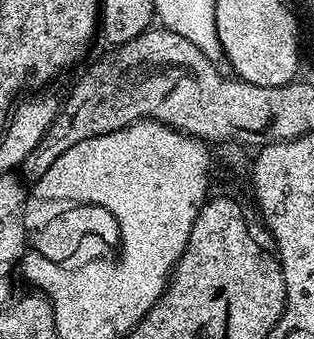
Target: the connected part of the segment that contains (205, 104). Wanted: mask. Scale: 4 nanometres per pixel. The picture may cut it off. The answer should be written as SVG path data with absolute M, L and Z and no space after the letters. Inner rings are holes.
M152 28L141 32L137 40L106 52L76 80L37 148L25 156L21 174L28 183L41 180L49 167L81 140L93 140L93 136L105 136L147 119L163 122L197 139L213 134L213 126L219 122L239 128L261 128L283 112L283 96L295 92L295 88L258 86L240 82L234 76L226 78L197 44L172 30Z

